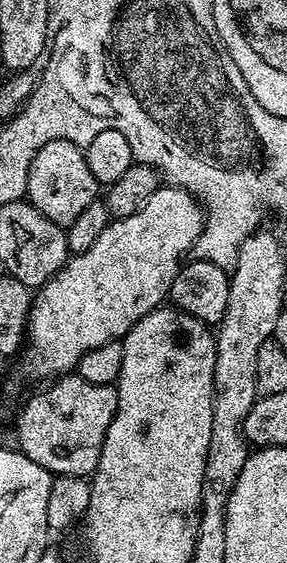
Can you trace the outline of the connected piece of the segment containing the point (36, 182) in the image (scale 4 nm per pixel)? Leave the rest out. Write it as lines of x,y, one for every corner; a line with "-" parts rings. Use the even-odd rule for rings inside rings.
63,139
48,141
48,145
30,156
25,198
56,226
63,229
70,227
72,221
76,221
88,205
95,203
99,195
100,184
92,173
88,173
86,153
79,144

